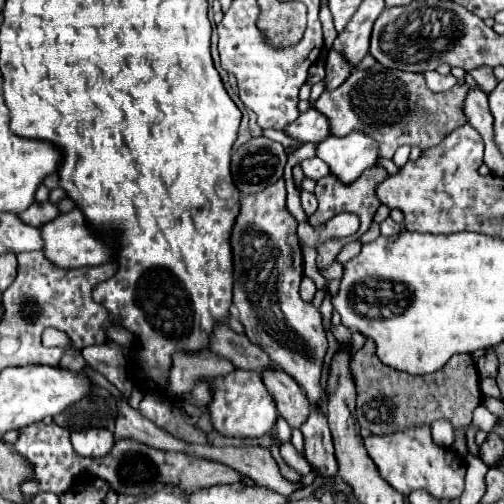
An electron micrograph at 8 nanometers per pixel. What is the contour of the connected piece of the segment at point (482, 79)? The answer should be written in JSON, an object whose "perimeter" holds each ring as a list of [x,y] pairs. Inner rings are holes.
{"perimeter":[[[475,68],[475,72],[469,72],[469,74],[477,82],[479,90],[483,90],[485,94],[491,94],[491,90],[497,86],[497,78],[493,76],[491,68]]]}

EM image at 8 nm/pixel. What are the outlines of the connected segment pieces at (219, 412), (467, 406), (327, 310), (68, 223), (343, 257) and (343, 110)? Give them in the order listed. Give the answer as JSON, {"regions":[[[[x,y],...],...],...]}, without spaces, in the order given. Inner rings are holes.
{"regions":[[[[235,370],[227,376],[213,378],[213,392],[215,396],[213,404],[209,406],[209,414],[219,434],[237,436],[237,438],[261,438],[261,434],[269,434],[275,428],[279,414],[269,390],[263,384],[261,374]]],[[[371,340],[351,356],[349,360],[353,382],[357,388],[357,422],[361,428],[373,434],[397,432],[421,424],[431,424],[437,418],[451,420],[455,428],[471,424],[473,410],[481,404],[479,374],[469,354],[455,354],[443,370],[427,376],[407,376],[381,364],[375,356],[375,344]]],[[[329,294],[325,296],[323,304],[319,306],[319,312],[321,312],[321,316],[323,316],[323,328],[325,328],[325,332],[327,332],[327,330],[329,330],[329,324],[331,324],[331,316],[333,316],[333,308],[331,308],[331,296],[329,296]]],[[[73,208],[71,212],[59,214],[55,220],[47,222],[45,226],[39,228],[41,238],[43,238],[43,252],[45,258],[59,266],[59,268],[83,268],[83,266],[99,266],[109,260],[113,260],[113,244],[105,238],[99,238],[83,220],[83,214]]],[[[347,242],[345,246],[343,246],[343,250],[337,254],[337,262],[341,262],[341,264],[345,264],[347,260],[351,260],[353,256],[357,256],[361,252],[361,242]]],[[[375,64],[367,70],[353,70],[351,76],[335,90],[325,90],[313,104],[327,122],[331,136],[347,136],[359,130],[379,144],[381,158],[393,158],[395,150],[403,144],[419,146],[421,150],[437,146],[455,128],[467,124],[463,102],[469,86],[457,83],[451,90],[435,94],[427,88],[423,74],[391,70]]]]}

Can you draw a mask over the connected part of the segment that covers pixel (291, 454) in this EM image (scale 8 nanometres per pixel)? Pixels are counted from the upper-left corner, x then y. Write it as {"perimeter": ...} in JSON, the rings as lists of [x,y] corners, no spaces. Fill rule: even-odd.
{"perimeter":[[[294,447],[280,449],[280,454],[284,461],[293,468],[293,470],[297,470],[301,476],[305,476],[305,474],[311,470],[311,465],[307,462],[305,456],[299,454]]]}

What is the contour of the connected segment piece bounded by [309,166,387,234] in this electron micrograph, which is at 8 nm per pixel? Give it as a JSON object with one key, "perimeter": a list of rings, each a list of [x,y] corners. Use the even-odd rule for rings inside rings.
{"perimeter":[[[371,166],[367,168],[367,172],[363,172],[355,182],[351,184],[343,184],[337,176],[323,176],[323,180],[317,182],[317,188],[315,188],[315,196],[319,200],[319,208],[315,214],[309,216],[309,224],[311,226],[319,226],[319,224],[325,224],[327,220],[331,220],[335,214],[339,212],[355,212],[359,218],[361,218],[361,228],[357,234],[363,234],[367,232],[367,228],[371,226],[373,222],[373,216],[379,208],[379,200],[375,200],[375,184],[379,184],[381,180],[387,178],[387,170],[383,166]]]}

